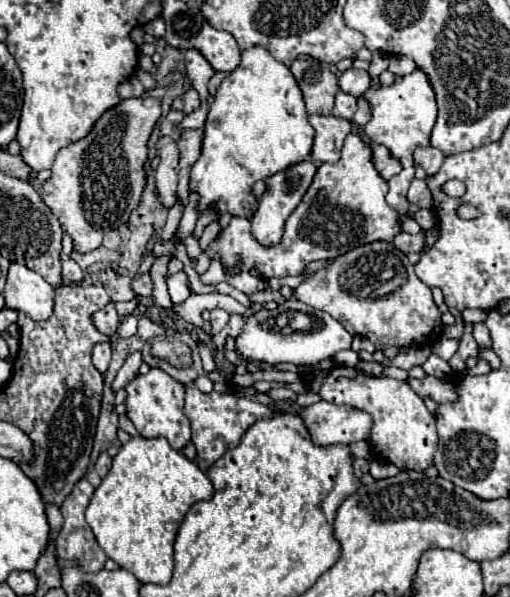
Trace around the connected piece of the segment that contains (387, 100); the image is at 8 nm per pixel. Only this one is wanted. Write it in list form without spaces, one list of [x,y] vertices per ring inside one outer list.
[[[415,70],[409,76],[397,78],[391,86],[379,86],[377,78],[373,78],[369,90],[365,94],[361,94],[361,98],[367,102],[367,106],[371,110],[371,120],[363,126],[365,136],[375,144],[383,144],[389,150],[389,154],[401,164],[401,172],[389,180],[387,204],[393,210],[397,210],[399,214],[405,214],[409,208],[407,190],[415,176],[415,166],[417,166],[413,152],[419,146],[429,146],[431,130],[433,130],[433,124],[437,118],[435,94],[433,94],[427,78],[423,78],[423,74],[419,74],[419,70]]]

